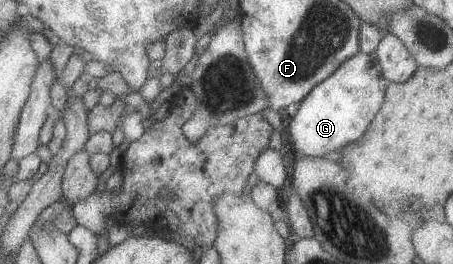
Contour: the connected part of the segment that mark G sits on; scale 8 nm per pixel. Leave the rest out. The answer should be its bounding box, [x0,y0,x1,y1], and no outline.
[290,52,388,163]

